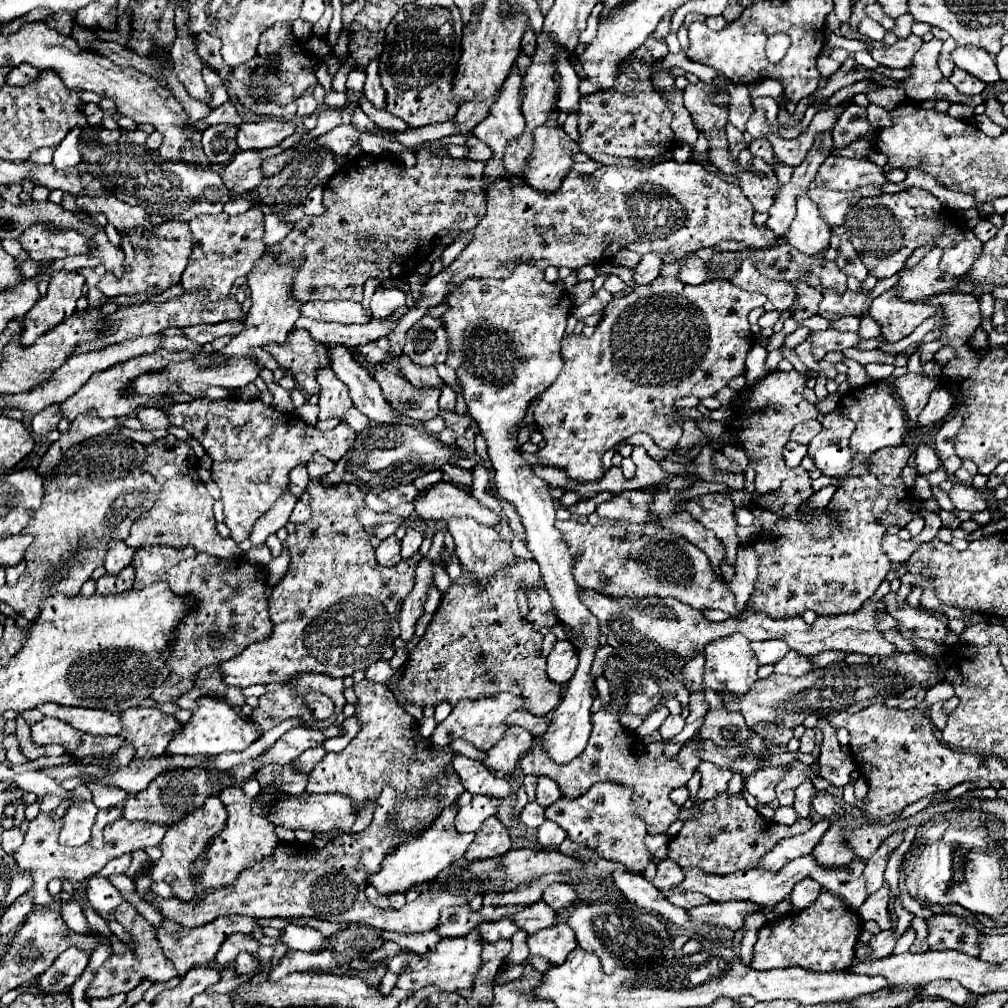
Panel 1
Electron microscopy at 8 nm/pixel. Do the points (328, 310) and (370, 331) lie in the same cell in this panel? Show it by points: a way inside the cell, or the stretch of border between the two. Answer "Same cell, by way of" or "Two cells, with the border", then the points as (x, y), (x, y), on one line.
Two cells, with the border (302, 316), (309, 317), (311, 320), (334, 322), (335, 324), (340, 325), (363, 325), (371, 322), (371, 320), (373, 319)

